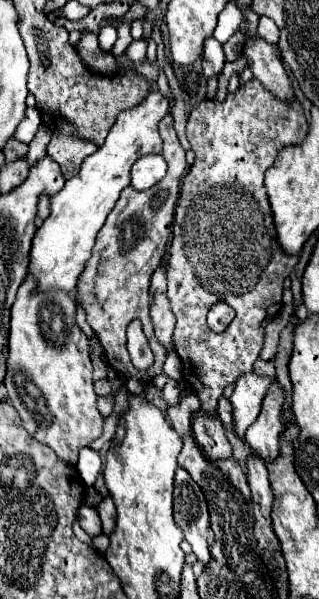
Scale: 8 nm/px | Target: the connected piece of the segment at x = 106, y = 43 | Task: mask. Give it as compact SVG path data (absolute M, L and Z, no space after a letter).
M112 25L102 27L100 33L98 33L98 43L100 43L100 49L104 53L112 53L112 47L114 47L116 39L118 39L118 35L116 35L116 29Z

